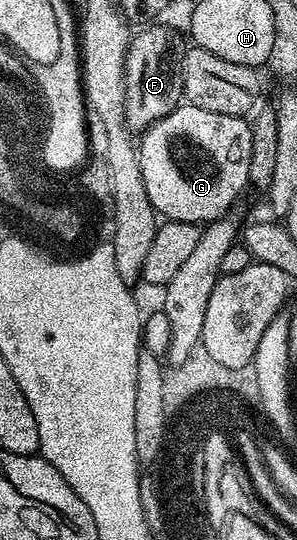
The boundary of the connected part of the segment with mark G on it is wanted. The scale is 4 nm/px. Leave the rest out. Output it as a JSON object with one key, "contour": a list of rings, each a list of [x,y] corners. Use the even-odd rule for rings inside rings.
{"contour":[[[183,103],[138,138],[137,152],[141,163],[141,179],[145,179],[145,191],[149,191],[149,203],[153,203],[160,218],[202,226],[228,216],[231,204],[249,185],[249,159],[253,159],[253,135],[251,121],[247,117],[216,115],[213,111],[201,111],[201,107]]]}

